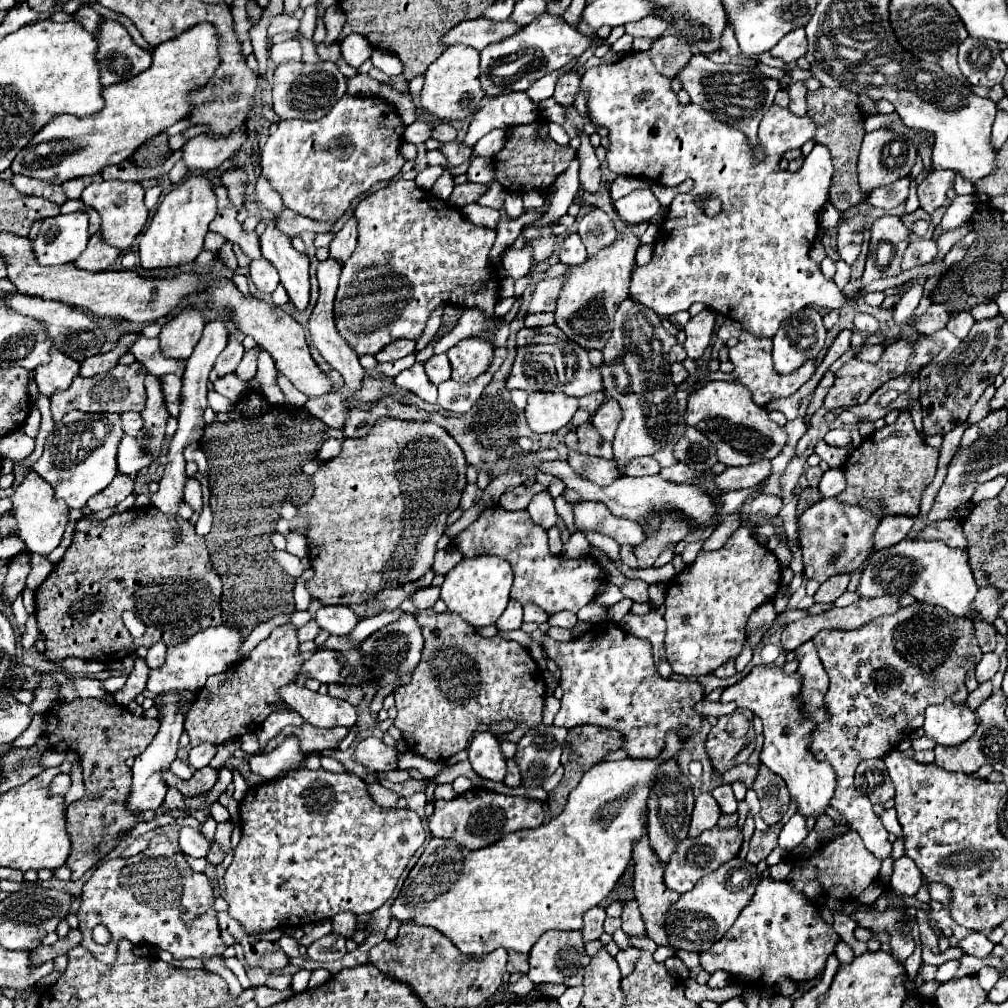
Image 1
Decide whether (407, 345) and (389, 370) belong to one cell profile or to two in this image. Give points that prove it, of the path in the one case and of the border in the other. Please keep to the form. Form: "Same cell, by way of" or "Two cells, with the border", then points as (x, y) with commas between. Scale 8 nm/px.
Two cells, with the border (378, 362), (395, 362), (399, 359), (402, 359), (403, 357), (406, 357), (407, 355), (410, 355), (411, 353), (416, 352)

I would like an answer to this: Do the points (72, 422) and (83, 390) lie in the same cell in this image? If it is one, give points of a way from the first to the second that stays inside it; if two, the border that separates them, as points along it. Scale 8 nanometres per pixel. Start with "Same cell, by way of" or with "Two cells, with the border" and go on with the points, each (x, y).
Two cells, with the border (56, 424), (59, 424), (67, 413), (70, 413), (74, 410), (94, 414), (122, 414)

